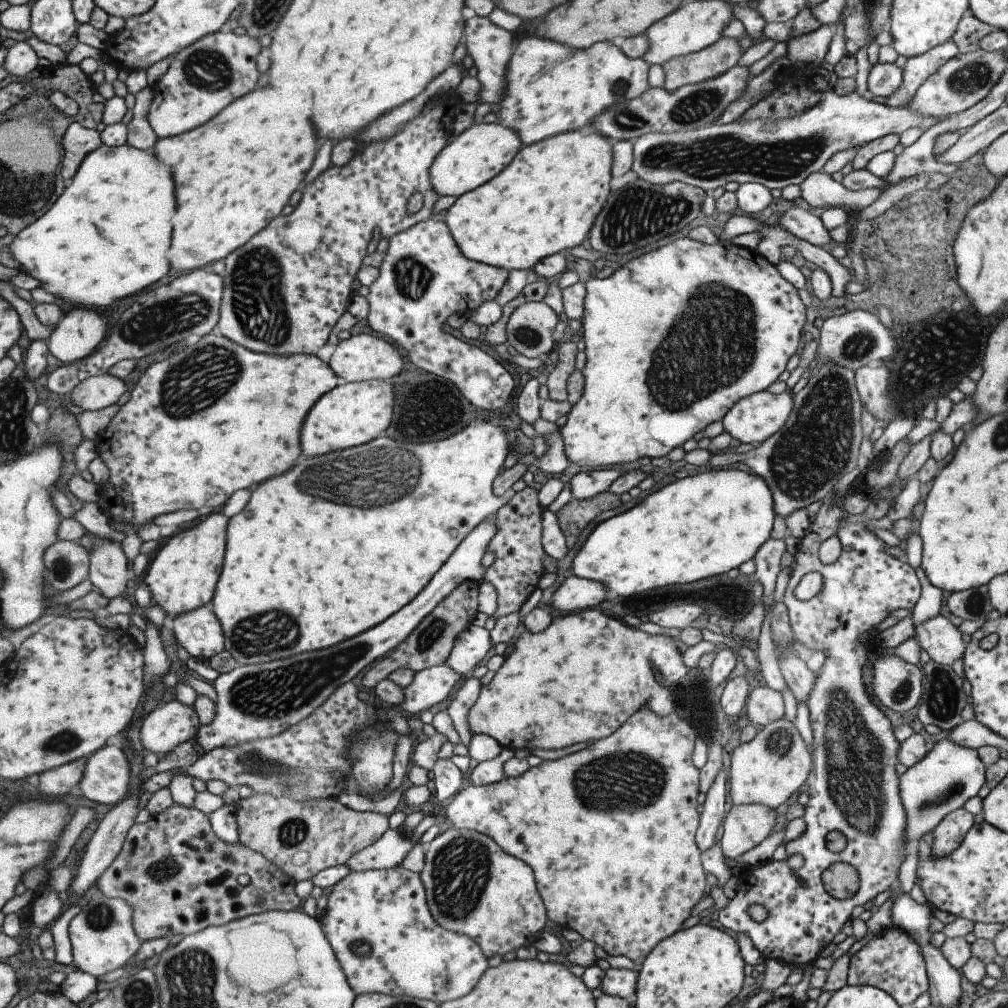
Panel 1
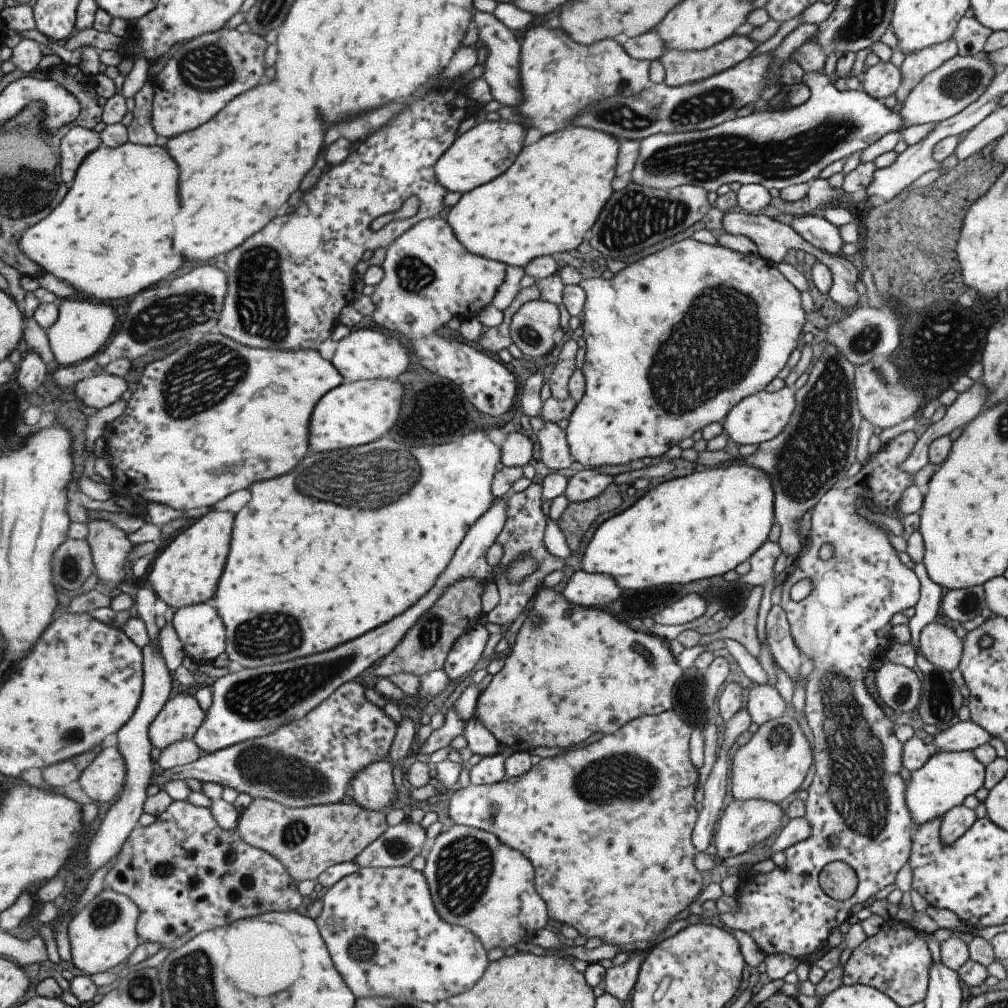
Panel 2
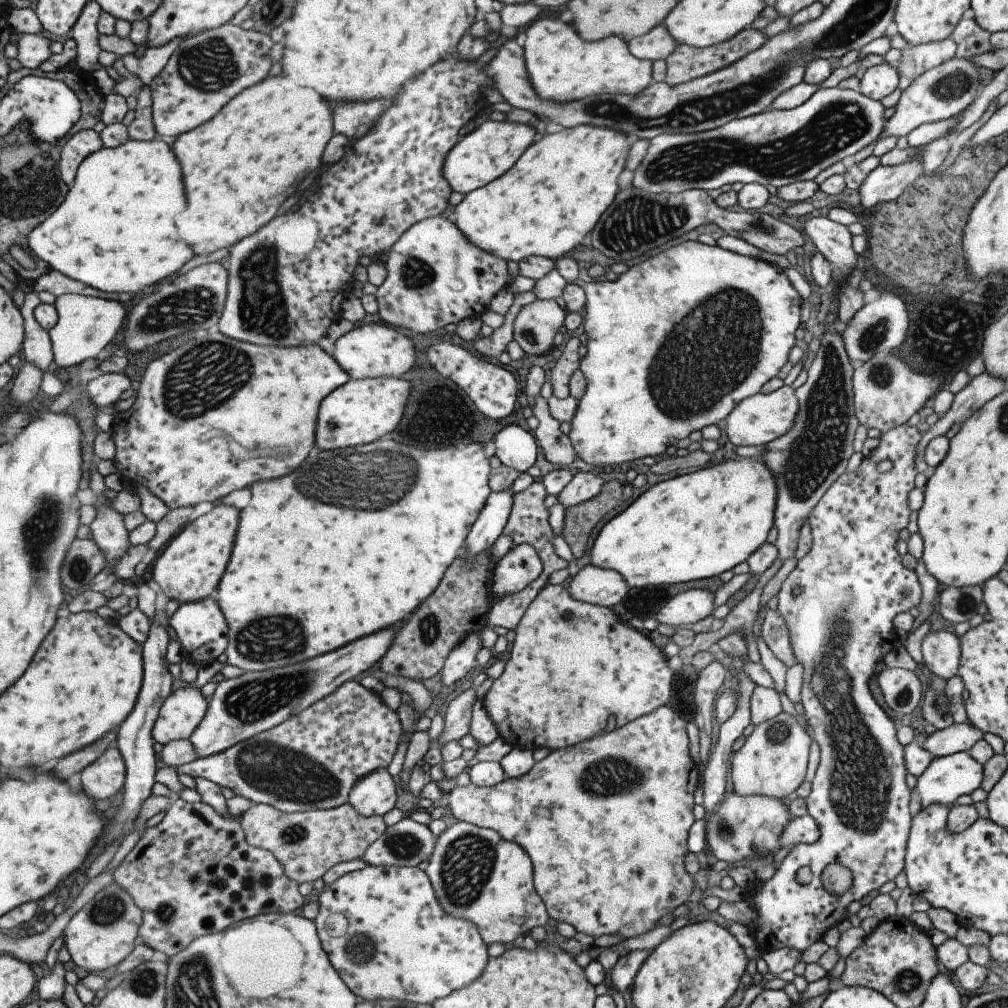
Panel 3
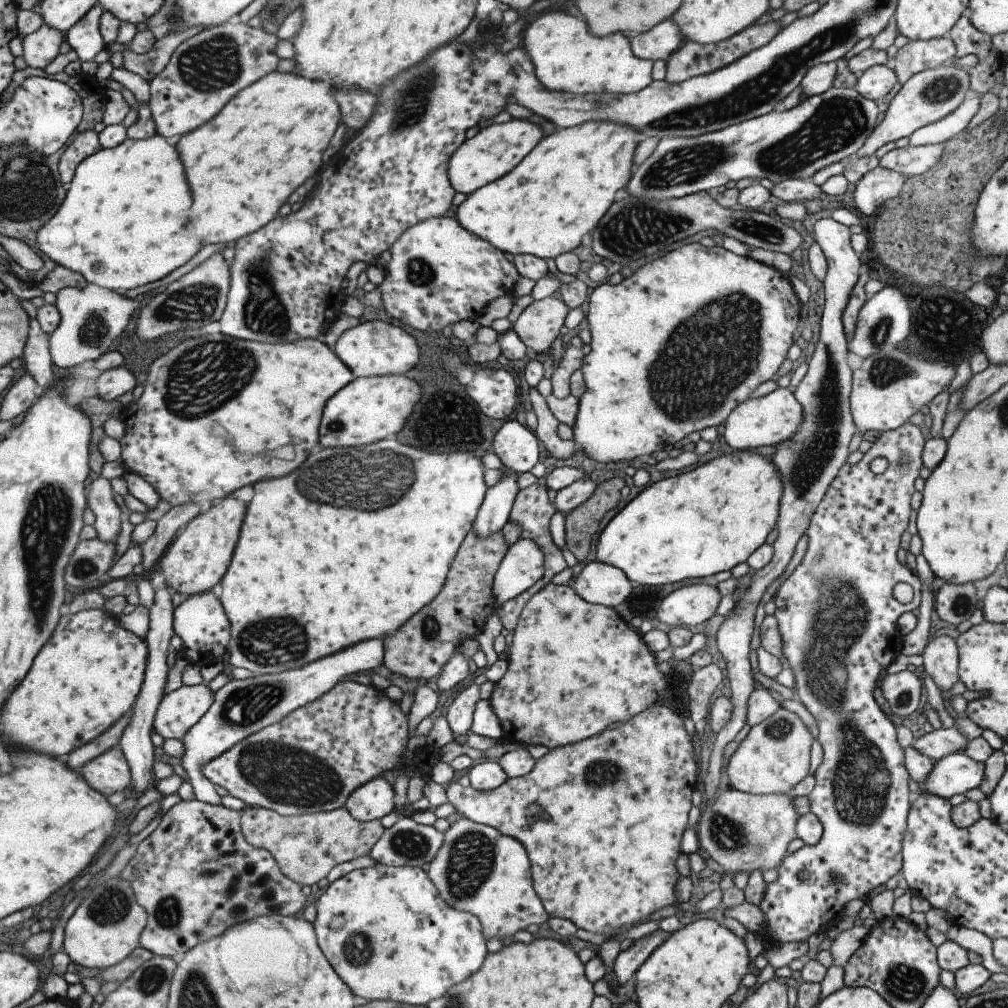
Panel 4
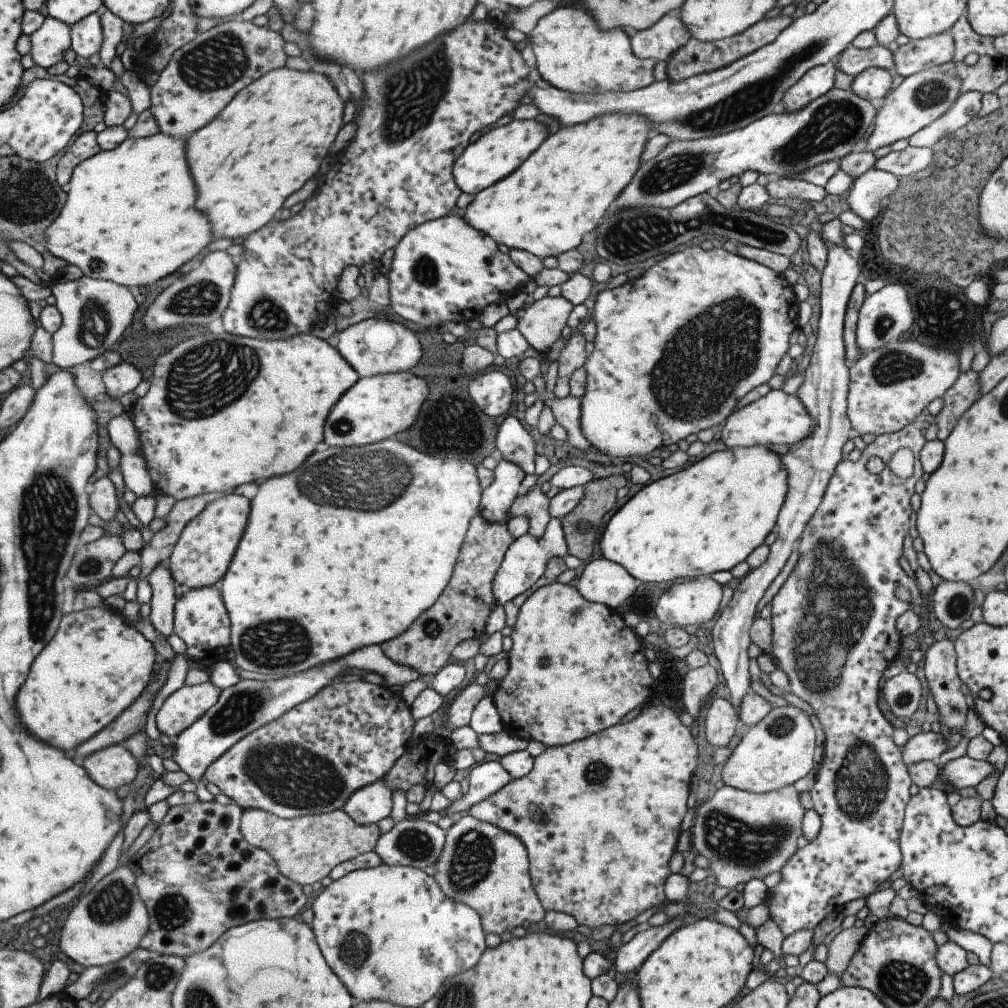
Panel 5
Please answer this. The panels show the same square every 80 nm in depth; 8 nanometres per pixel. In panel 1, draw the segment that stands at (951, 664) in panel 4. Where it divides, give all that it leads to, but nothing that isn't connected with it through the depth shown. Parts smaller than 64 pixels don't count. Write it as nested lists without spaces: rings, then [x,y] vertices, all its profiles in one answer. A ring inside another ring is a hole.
[[[937,615],[915,627],[921,649],[930,661],[938,665],[951,665],[963,654],[965,644],[961,633],[947,618]]]

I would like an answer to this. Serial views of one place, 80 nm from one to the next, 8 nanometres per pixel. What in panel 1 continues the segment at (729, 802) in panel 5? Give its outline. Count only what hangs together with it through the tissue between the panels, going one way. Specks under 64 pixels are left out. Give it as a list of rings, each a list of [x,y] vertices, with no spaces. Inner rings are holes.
[[[759,803],[732,805],[721,823],[719,844],[725,858],[735,860],[765,840],[775,823],[775,809]]]

